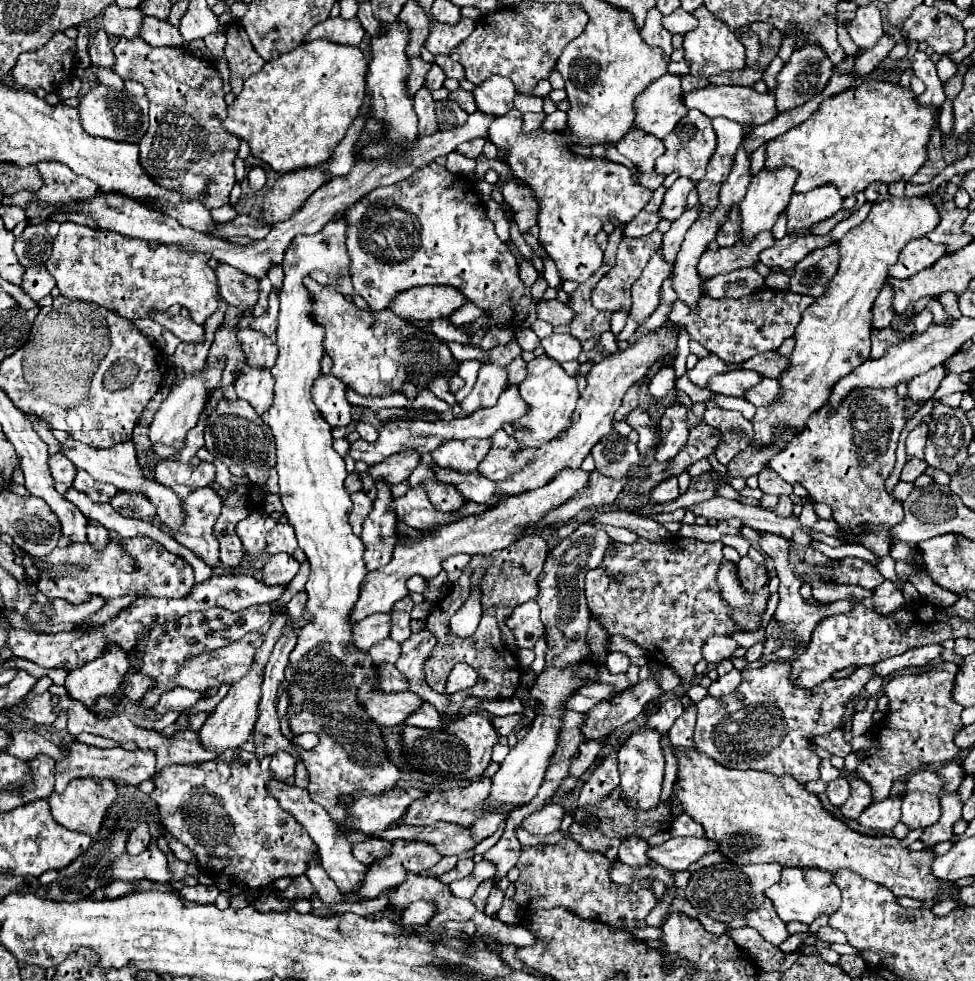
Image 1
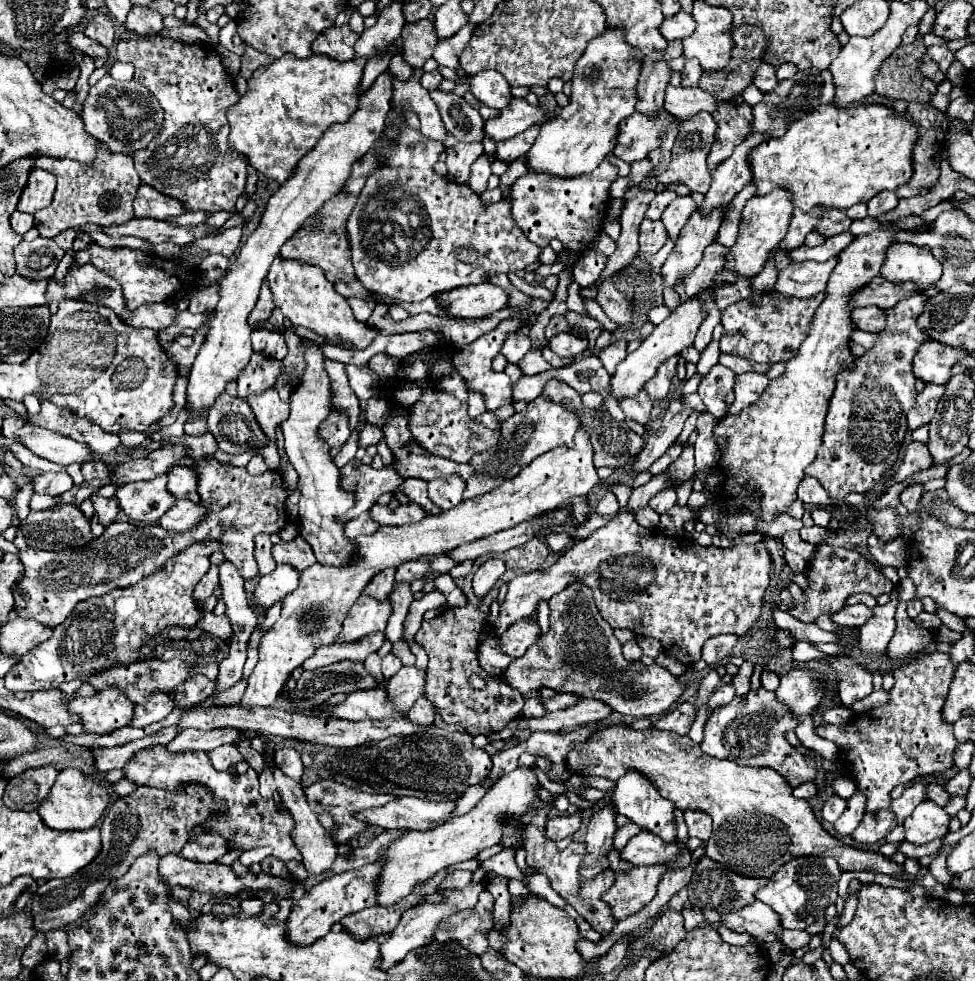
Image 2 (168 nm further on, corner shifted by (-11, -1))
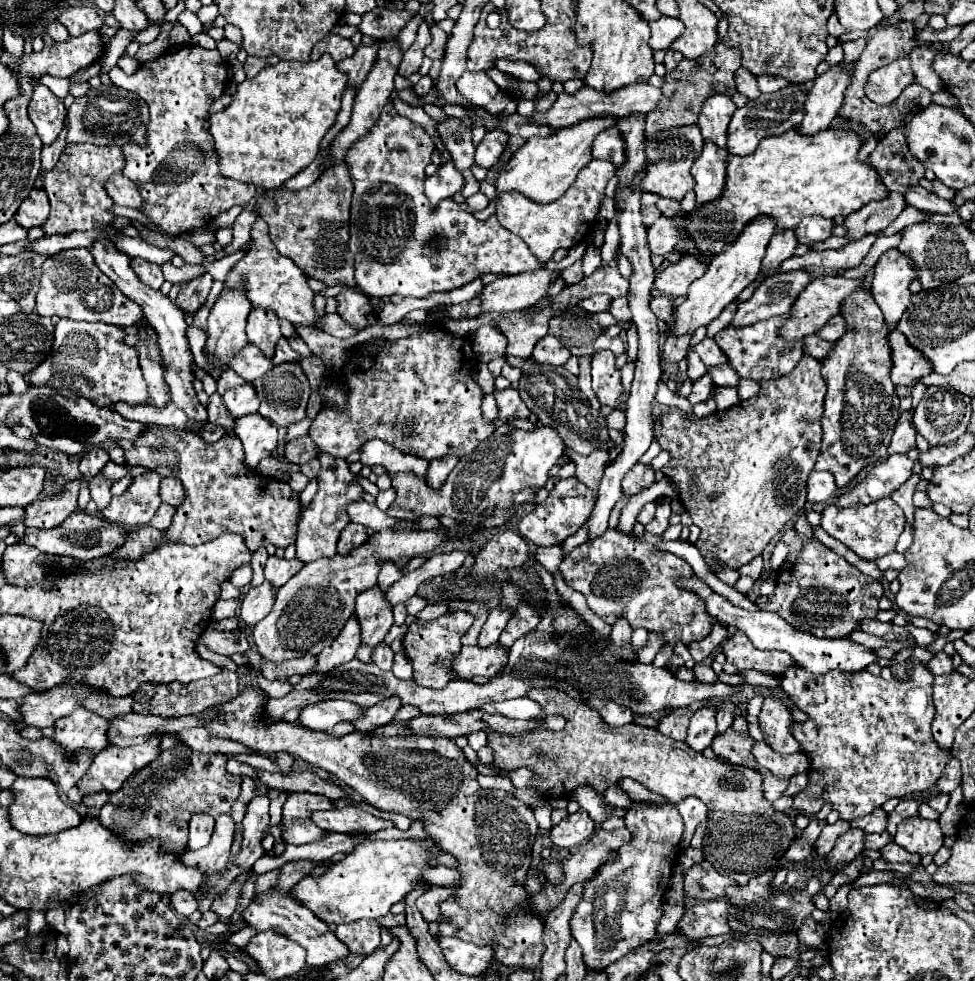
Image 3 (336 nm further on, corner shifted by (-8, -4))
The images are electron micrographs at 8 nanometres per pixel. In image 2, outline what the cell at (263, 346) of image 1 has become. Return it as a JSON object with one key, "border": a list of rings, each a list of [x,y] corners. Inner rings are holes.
{"border":[[[254,351],[250,363],[238,377],[238,397],[246,399],[250,393],[260,393],[268,389],[268,385],[274,385],[280,375],[280,369],[282,369],[280,359],[270,357],[262,351]]]}

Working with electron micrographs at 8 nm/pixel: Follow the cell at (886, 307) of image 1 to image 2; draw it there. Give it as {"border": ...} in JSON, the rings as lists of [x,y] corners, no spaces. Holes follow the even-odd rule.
{"border":[[[858,307],[856,309],[856,325],[860,325],[862,331],[882,331],[886,327],[886,311],[872,307]]]}

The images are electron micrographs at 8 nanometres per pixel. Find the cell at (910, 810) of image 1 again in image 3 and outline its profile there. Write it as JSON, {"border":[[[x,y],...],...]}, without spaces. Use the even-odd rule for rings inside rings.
{"border":[[[913,816],[897,826],[893,842],[911,854],[925,856],[935,854],[943,846],[943,838],[945,836],[937,820],[923,820],[919,816]]]}

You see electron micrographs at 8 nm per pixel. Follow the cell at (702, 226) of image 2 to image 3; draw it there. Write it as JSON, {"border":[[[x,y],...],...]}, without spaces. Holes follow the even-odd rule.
{"border":[[[705,140],[705,146],[691,168],[691,174],[695,178],[697,206],[721,194],[721,188],[725,184],[725,158],[725,148],[719,148],[711,140]]]}

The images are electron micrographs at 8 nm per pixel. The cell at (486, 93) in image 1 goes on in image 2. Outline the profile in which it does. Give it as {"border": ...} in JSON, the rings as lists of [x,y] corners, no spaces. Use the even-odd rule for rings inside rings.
{"border":[[[484,71],[476,77],[470,77],[470,91],[480,103],[492,109],[502,109],[512,101],[508,81],[502,73],[496,71]]]}

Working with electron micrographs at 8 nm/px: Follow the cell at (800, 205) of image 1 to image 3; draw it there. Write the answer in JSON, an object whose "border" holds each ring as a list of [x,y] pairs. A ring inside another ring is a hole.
{"border":[[[775,232],[767,244],[767,252],[759,274],[763,274],[765,278],[777,274],[781,268],[781,262],[793,256],[795,246],[797,246],[797,238],[793,232]]]}

